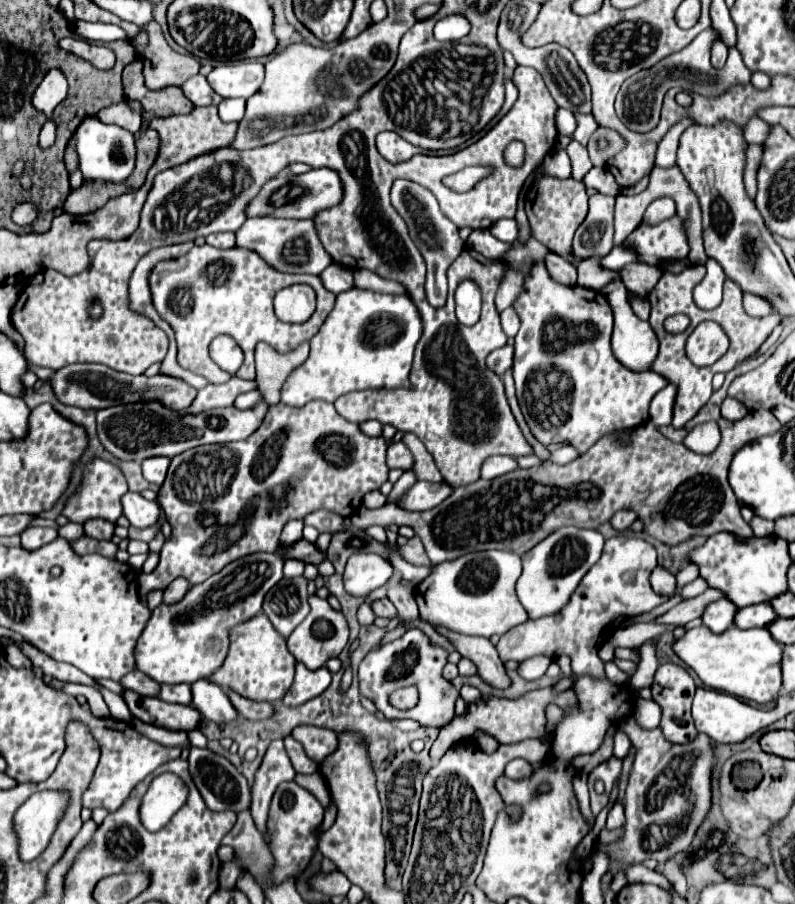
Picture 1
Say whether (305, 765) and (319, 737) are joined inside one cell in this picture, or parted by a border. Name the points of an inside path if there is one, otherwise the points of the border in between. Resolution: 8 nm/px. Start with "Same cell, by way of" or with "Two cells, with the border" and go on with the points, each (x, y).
Two cells, with the border (291, 735), (302, 744), (307, 756), (318, 763)

